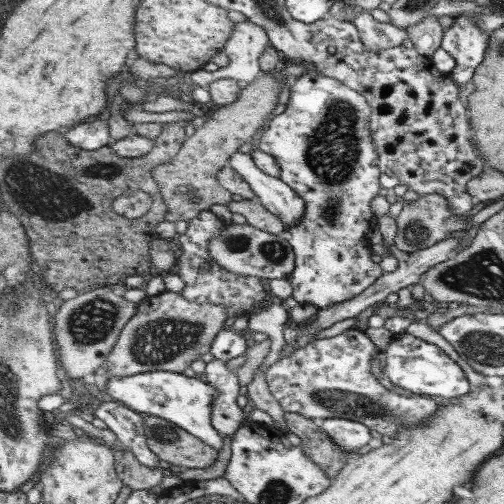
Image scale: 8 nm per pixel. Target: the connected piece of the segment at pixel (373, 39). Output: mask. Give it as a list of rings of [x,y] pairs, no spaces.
[[[367,10],[359,12],[352,22],[358,27],[358,34],[361,36],[364,50],[373,53],[384,50],[383,48],[401,46],[403,40],[409,38],[405,30],[400,30],[390,22],[376,21]]]

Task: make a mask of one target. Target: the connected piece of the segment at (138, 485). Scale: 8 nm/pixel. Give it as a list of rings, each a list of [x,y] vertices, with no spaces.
[[[131,450],[123,451],[124,467],[120,472],[123,478],[123,484],[132,491],[149,490],[159,486],[164,472],[157,467],[143,467],[137,460]]]

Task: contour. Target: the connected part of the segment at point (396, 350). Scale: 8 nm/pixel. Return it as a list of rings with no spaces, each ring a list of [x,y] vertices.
[[[404,332],[393,335],[393,339],[381,349],[386,356],[383,366],[385,378],[403,390],[409,390],[419,397],[440,397],[451,400],[467,394],[471,389],[462,368],[436,345]]]

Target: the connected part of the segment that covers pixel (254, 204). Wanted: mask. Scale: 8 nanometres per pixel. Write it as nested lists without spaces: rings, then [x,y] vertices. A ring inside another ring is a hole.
[[[257,199],[233,201],[228,208],[231,212],[243,215],[254,227],[259,227],[268,233],[279,235],[287,229],[285,223],[281,221],[281,217],[273,214]]]

